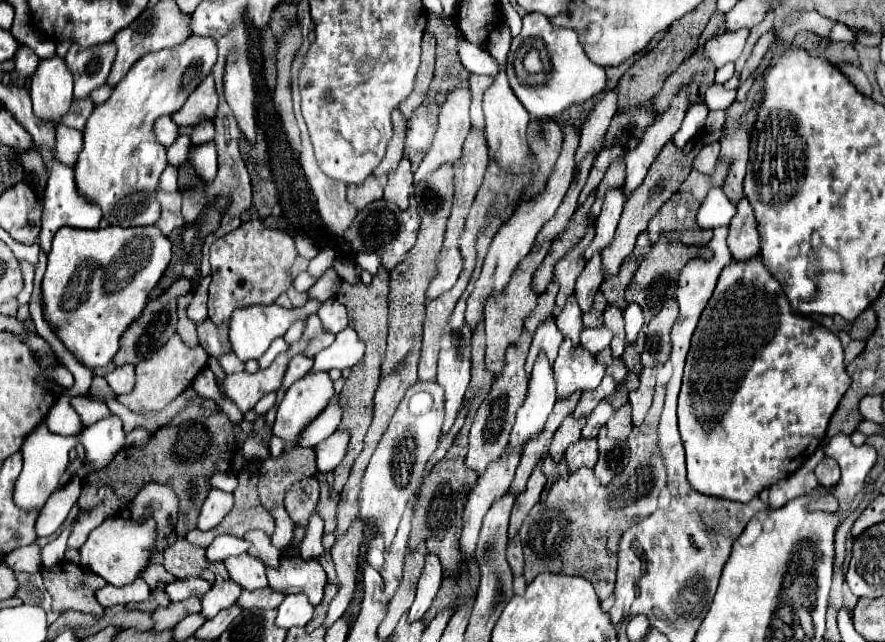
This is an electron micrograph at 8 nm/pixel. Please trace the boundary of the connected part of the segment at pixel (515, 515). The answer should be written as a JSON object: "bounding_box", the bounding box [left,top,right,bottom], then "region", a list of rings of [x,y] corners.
{"bounding_box":[508,464,546,538],"region":[[[540,464],[534,468],[530,480],[528,480],[528,486],[526,490],[516,498],[514,502],[514,510],[512,510],[512,516],[510,516],[510,532],[508,532],[508,538],[514,538],[526,518],[526,514],[530,512],[530,508],[540,500],[540,494],[542,494],[542,488],[546,484],[546,476],[544,472],[540,470]]]}

